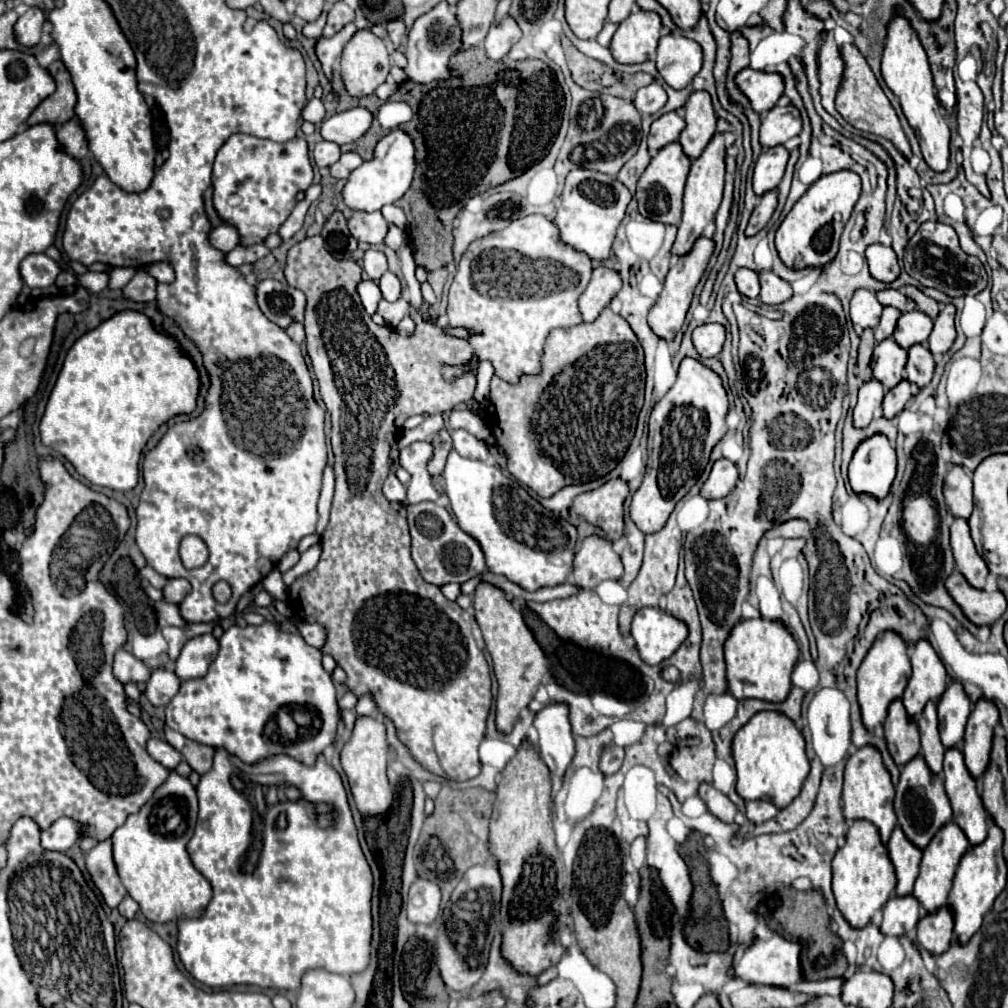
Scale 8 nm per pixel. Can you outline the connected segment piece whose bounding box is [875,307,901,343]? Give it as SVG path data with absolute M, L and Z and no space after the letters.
M885 307L885 309L883 309L881 321L879 321L879 325L875 327L875 341L877 341L877 343L879 343L879 341L885 341L885 339L889 339L889 337L893 335L895 323L897 323L899 315L901 315L899 309L891 309L891 307Z

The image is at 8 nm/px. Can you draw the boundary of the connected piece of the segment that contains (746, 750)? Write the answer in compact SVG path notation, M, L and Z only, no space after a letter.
M777 711L755 713L755 717L735 733L731 755L737 769L735 789L745 801L769 801L775 807L785 809L799 795L803 781L809 775L805 739L793 721Z

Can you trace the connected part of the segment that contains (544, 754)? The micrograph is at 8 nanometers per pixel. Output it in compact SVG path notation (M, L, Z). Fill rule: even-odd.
M551 703L535 717L539 733L539 755L551 771L553 779L561 779L575 755L575 743L567 717L567 705Z

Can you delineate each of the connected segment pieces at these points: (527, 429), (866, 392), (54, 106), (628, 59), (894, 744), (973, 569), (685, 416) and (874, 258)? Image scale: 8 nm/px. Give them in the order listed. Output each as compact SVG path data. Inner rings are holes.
M607 307L593 323L553 329L545 341L539 375L523 375L517 383L507 383L497 375L491 379L489 405L493 419L501 429L501 433L497 433L497 443L507 455L507 471L539 497L551 497L567 485L583 485L605 477L617 467L631 445L637 415L643 407L643 391L643 349L621 315Z
M871 379L869 383L863 383L863 387L859 389L859 401L853 411L853 425L855 427L863 429L879 415L883 395L885 395L885 389L883 389L883 385L879 385L879 381Z
M57 59L49 67L49 75L53 77L57 89L49 97L45 97L39 107L29 115L27 127L37 125L37 123L49 123L53 127L63 125L65 121L73 119L73 107L75 107L75 87L71 85L71 75L67 69L63 69L63 63Z
M637 11L629 15L611 39L611 53L617 63L643 63L655 59L661 21L657 13Z
M893 701L885 721L885 741L893 761L901 767L919 755L919 729L915 721L907 721L903 703Z
M955 519L951 525L951 549L955 557L955 569L965 577L973 589L983 589L987 579L987 563L975 553L973 539L969 535L967 521Z
M683 359L675 385L655 405L649 417L647 473L629 505L629 517L643 535L661 531L677 501L697 483L709 461L711 449L725 435L727 407L729 401L721 379L703 363Z
M871 245L867 247L867 263L869 263L869 273L871 277L875 277L877 281L883 283L893 283L901 269L897 263L897 255L891 247L883 247L883 245Z

